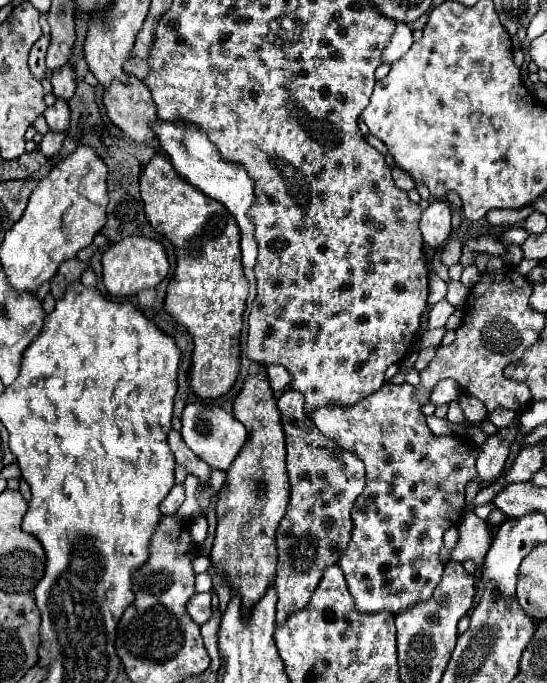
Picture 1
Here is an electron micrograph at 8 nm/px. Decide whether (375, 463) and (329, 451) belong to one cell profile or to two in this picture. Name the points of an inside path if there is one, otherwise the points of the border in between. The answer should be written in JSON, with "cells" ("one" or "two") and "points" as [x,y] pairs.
{"cells":"two","points":[[316,427],[324,436],[334,440],[344,450],[353,452],[356,456],[360,457],[365,466],[364,489]]}

